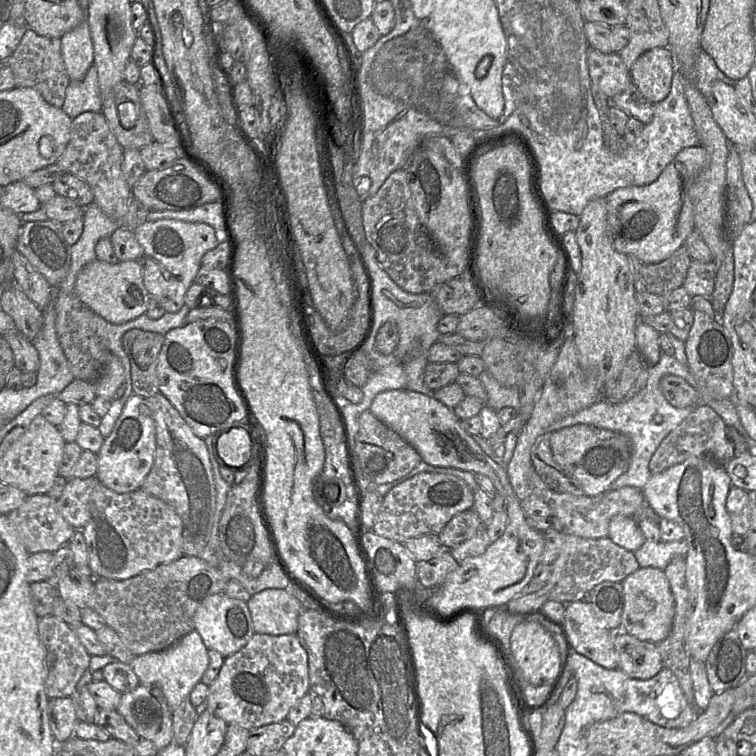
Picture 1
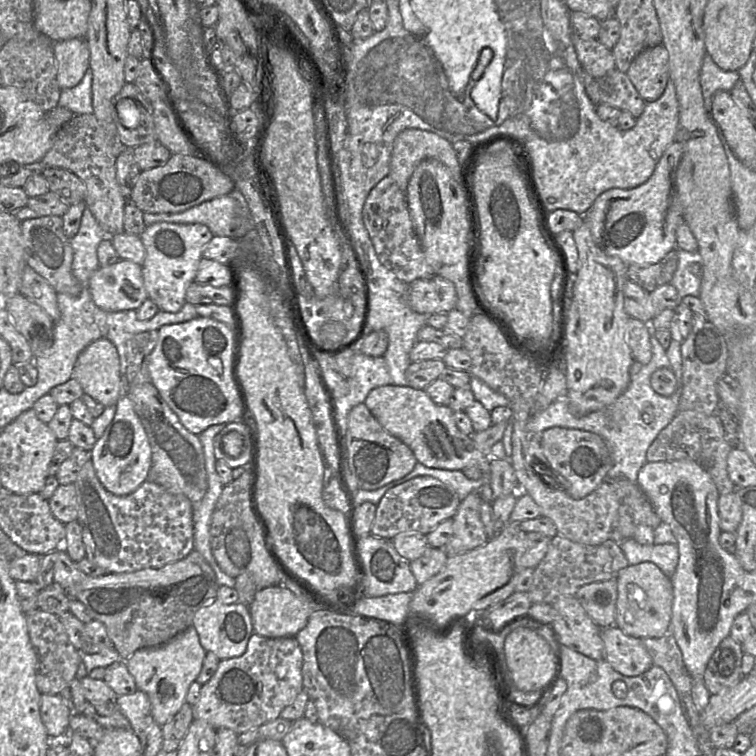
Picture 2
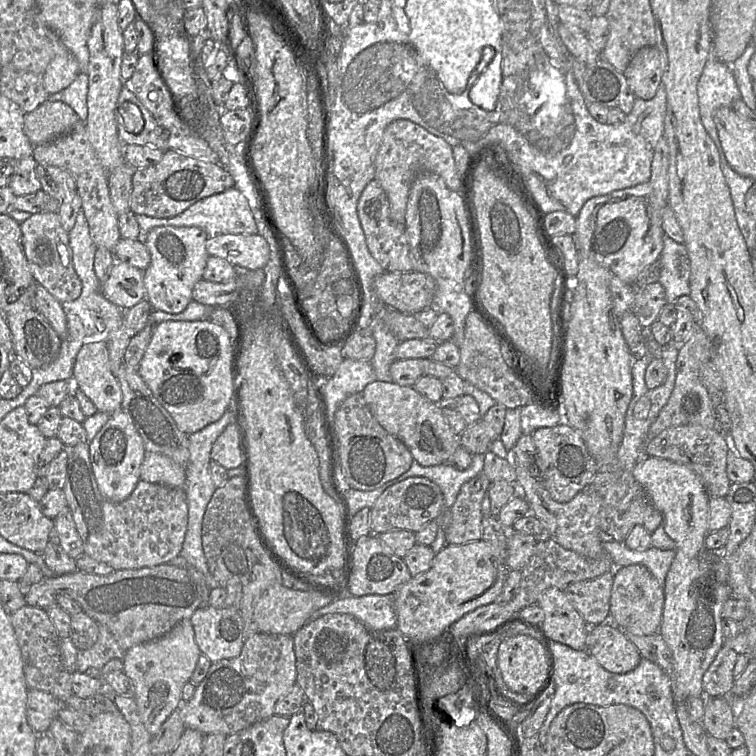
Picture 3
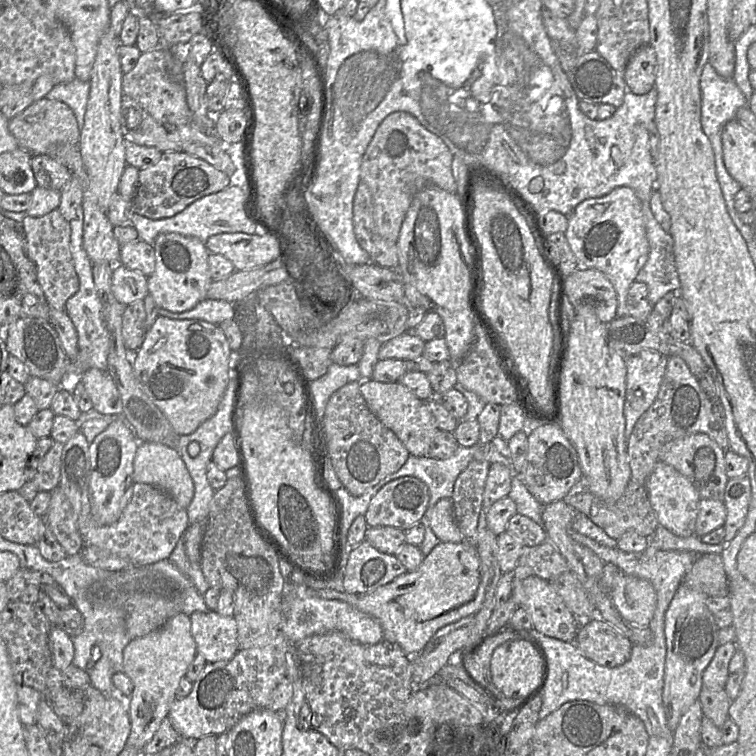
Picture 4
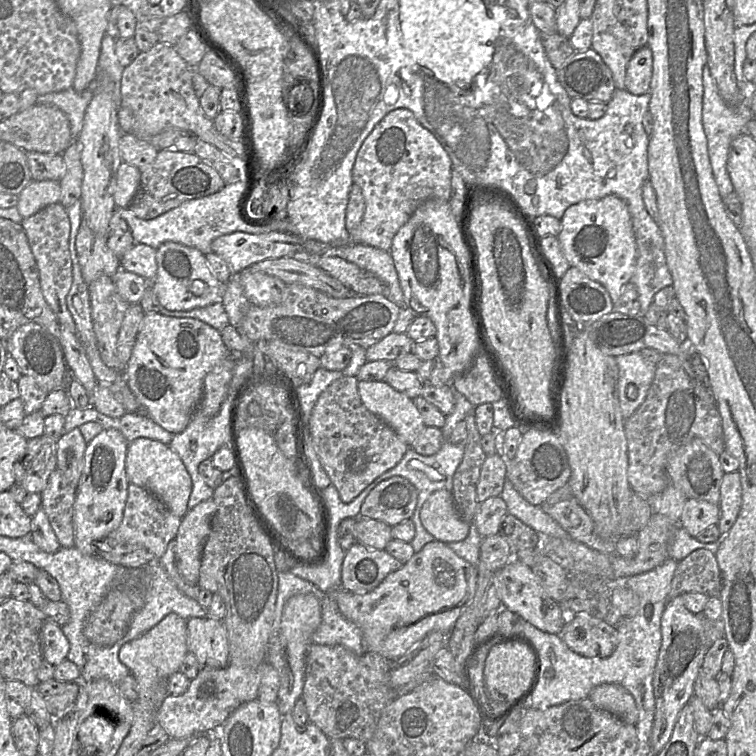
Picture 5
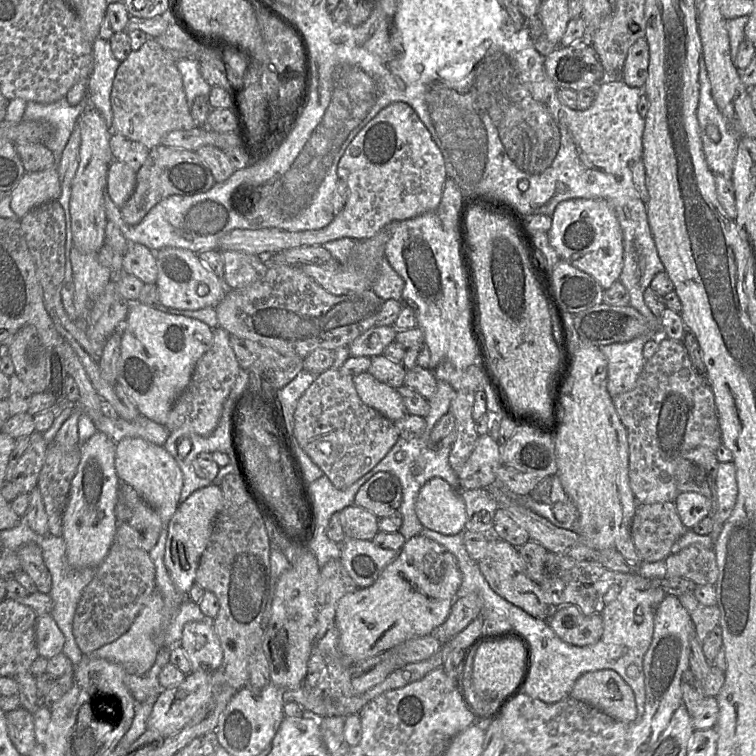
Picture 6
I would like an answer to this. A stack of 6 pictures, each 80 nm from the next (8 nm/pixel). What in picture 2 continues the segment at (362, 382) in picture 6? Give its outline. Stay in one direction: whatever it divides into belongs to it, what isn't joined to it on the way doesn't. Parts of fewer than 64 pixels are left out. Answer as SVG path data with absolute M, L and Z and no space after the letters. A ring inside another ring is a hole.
M379 386L369 392L364 403L380 425L404 442L422 465L460 471L476 467L483 477L490 477L488 457L476 448L468 435L457 428L451 408L434 403L424 390L410 386Z

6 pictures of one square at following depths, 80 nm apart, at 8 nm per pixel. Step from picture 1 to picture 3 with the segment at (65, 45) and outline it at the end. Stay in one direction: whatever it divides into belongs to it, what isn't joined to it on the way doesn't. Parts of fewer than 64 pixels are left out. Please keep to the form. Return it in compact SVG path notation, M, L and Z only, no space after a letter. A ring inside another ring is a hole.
M65 48L50 62L43 74L43 86L47 93L54 94L70 86L80 73L78 62Z

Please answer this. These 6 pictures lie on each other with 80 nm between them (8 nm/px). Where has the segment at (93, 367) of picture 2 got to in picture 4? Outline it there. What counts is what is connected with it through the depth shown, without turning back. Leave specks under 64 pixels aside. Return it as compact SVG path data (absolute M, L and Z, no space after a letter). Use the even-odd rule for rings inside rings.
M89 368L81 377L93 405L93 409L104 415L122 415L120 393L107 371Z

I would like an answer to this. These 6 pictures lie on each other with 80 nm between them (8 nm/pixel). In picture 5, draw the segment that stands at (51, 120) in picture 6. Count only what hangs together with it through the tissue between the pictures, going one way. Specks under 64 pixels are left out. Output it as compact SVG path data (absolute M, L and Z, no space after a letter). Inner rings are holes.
M71 87L67 90L39 95L36 103L54 105L62 110L69 119L73 137L77 138L83 127L85 111L92 97L92 88L77 92Z

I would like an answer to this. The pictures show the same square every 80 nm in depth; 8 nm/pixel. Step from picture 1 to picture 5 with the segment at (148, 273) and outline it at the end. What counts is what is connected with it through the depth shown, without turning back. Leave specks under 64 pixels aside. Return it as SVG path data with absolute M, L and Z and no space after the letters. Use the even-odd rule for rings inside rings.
M167 241L156 249L157 273L151 282L159 303L171 311L189 311L222 303L224 284L212 274L205 255L196 248Z

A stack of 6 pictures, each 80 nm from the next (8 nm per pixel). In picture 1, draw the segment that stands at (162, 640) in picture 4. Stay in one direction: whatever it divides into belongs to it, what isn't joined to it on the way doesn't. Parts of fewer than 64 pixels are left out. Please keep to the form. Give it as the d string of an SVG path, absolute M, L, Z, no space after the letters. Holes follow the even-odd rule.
M196 630L183 636L172 646L135 656L130 663L141 684L158 686L169 707L175 710L190 694L209 664L208 649Z

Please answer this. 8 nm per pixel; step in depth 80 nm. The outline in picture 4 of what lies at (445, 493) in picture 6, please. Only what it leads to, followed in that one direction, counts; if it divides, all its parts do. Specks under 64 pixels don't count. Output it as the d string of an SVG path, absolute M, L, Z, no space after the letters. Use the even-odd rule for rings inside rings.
M441 498L434 506L429 506L421 522L424 526L429 525L441 542L464 541L454 518L452 498Z

